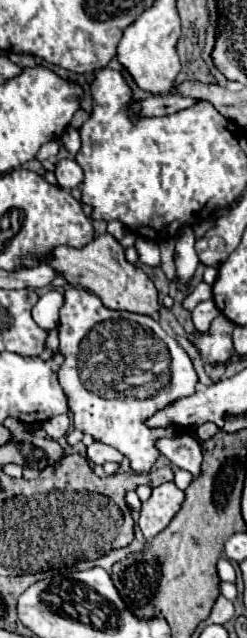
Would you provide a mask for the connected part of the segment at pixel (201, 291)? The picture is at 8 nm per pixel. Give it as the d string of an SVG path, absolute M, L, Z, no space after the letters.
M200 282L192 292L188 292L188 296L184 298L182 306L186 310L192 310L196 304L200 304L202 300L208 300L208 298L212 298L212 286L208 286L206 282Z

